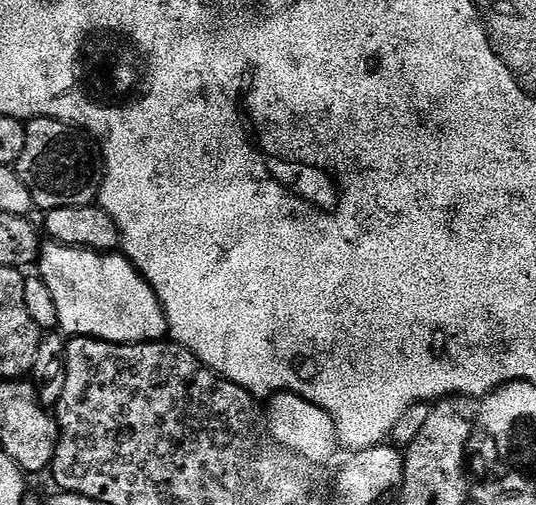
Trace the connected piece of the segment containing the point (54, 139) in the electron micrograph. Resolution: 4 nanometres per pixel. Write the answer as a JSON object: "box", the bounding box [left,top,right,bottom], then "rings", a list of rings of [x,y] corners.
{"box":[16,119,100,213],"rings":[[[31,119],[26,123],[26,140],[16,170],[20,181],[28,185],[28,193],[32,193],[35,208],[43,207],[47,213],[65,207],[89,207],[95,202],[100,159],[89,142],[81,130],[59,119]]]}

